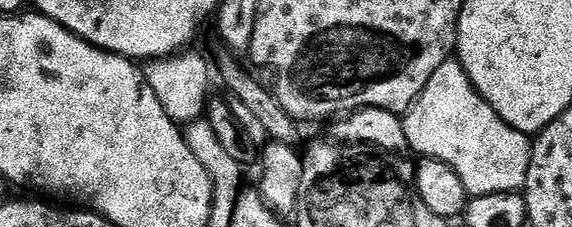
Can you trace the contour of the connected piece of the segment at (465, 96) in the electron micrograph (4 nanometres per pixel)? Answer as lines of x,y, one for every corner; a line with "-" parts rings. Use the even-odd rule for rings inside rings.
447,58
440,66
440,70
432,74
428,86
424,86
414,105
406,109
401,122
402,135
408,148
410,144
412,151
419,152
419,157
439,160
452,166
452,170
460,174
460,182
464,182
471,197
525,189
530,165
531,137
508,126
508,122
504,122
504,118
500,118
500,114
492,110
490,103
475,90
473,82
457,59

